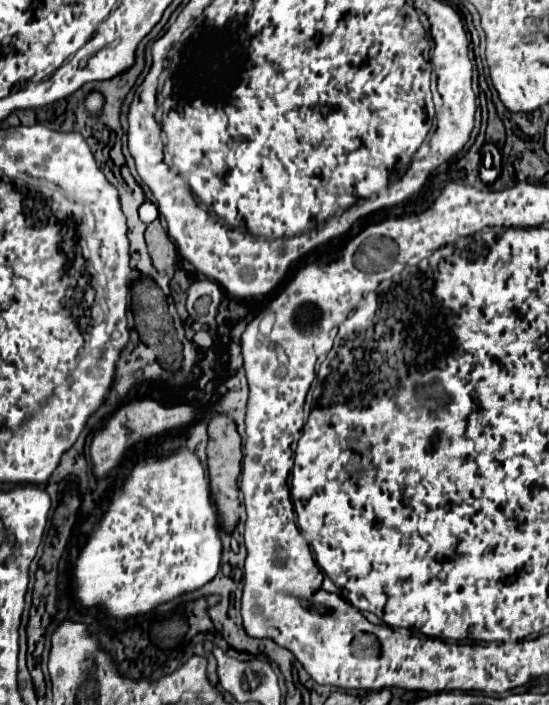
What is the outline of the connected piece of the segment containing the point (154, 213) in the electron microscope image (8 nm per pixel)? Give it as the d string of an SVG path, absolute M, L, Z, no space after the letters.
M146 200L146 202L140 206L140 218L142 218L146 224L154 222L154 220L158 218L158 208L156 208L152 202Z

